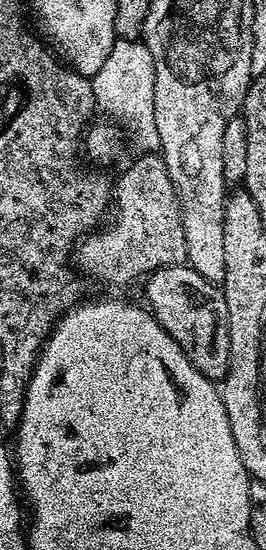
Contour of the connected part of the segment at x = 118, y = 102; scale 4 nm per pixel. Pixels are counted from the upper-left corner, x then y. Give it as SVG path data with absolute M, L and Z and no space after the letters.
M118 37L113 43L111 54L97 74L91 77L92 93L95 94L98 109L105 112L127 134L139 152L155 152L160 149L158 130L154 118L154 58L140 39Z

